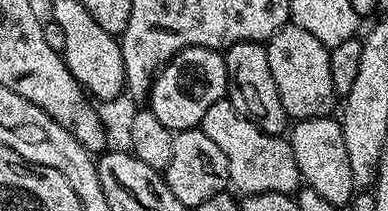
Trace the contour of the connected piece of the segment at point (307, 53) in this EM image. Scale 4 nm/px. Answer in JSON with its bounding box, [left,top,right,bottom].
[267,24,338,120]

